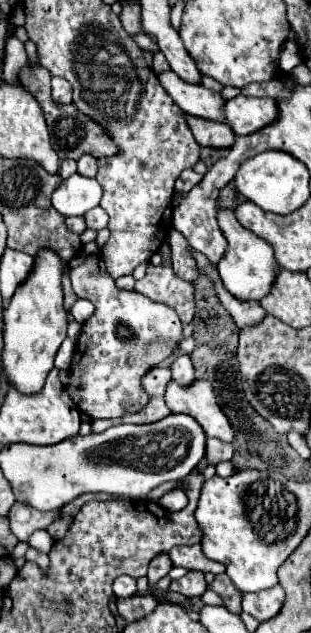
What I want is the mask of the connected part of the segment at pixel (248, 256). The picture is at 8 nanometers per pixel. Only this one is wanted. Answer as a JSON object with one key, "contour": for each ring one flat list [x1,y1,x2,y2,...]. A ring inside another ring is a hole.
{"contour":[[217,200,217,220,221,226,221,232,225,234,229,246,225,256,221,258,221,262,217,264,219,276,223,280,223,286,237,298,237,300,261,300,263,296,269,294,271,284,275,280,275,274,279,270,279,264,273,258,273,248,263,240,257,238,257,234,253,234,251,230,245,230,231,208,221,206,221,202]]}

